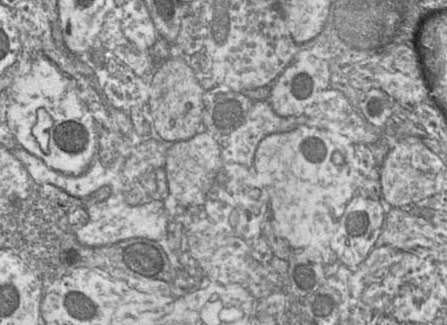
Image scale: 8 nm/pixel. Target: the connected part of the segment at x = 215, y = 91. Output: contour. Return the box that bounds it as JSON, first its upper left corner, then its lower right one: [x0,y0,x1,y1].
[201,86,295,169]

